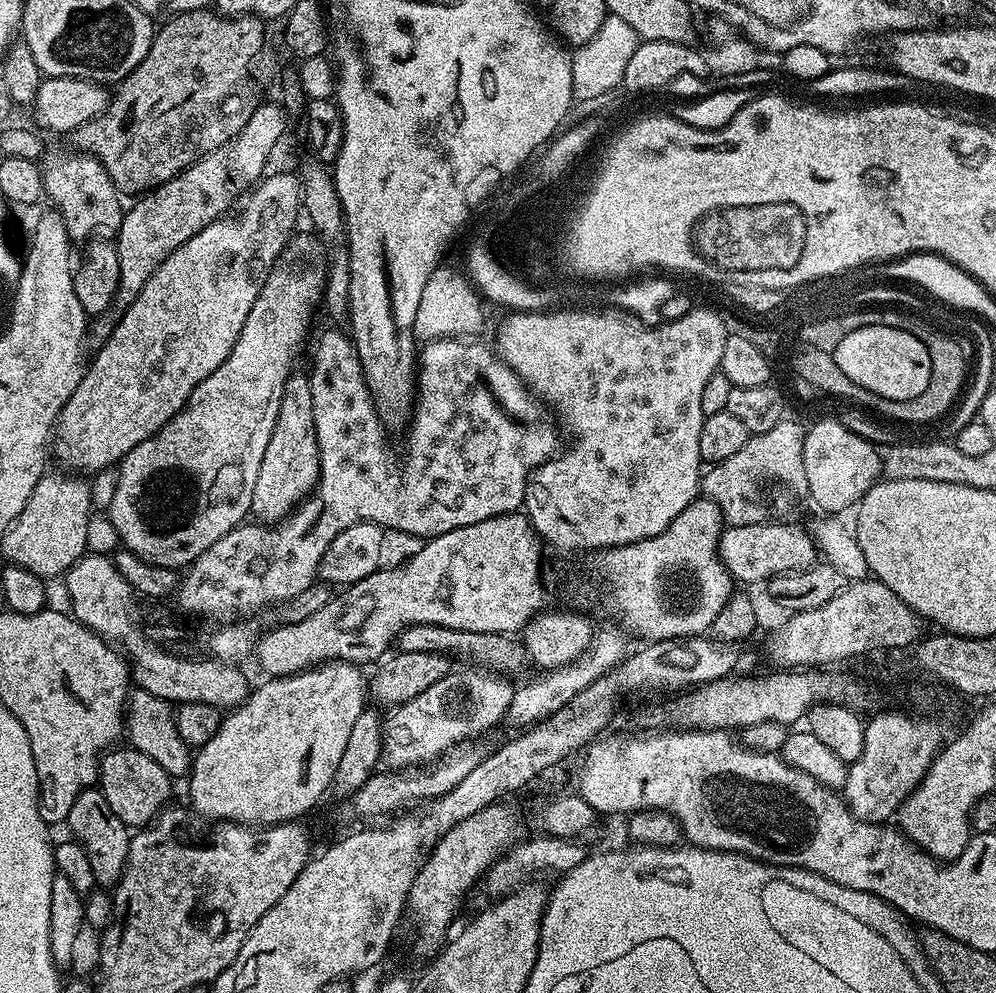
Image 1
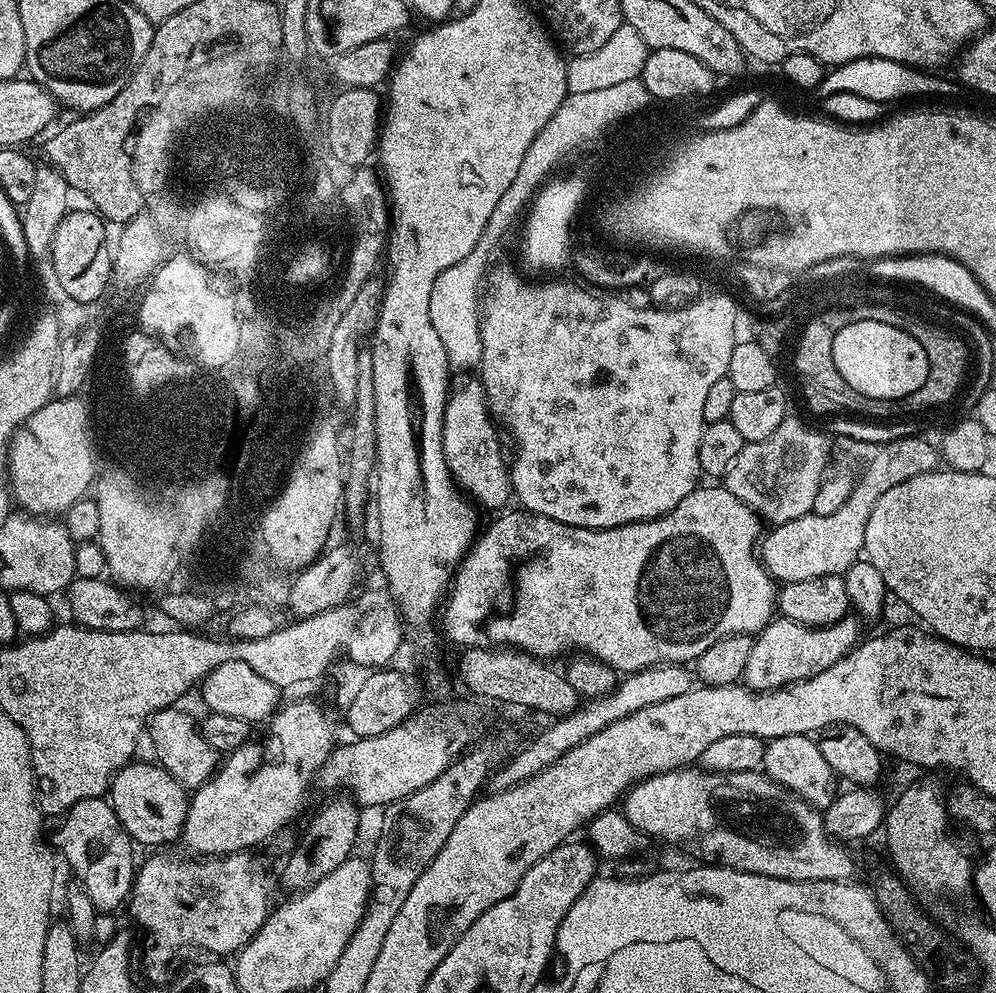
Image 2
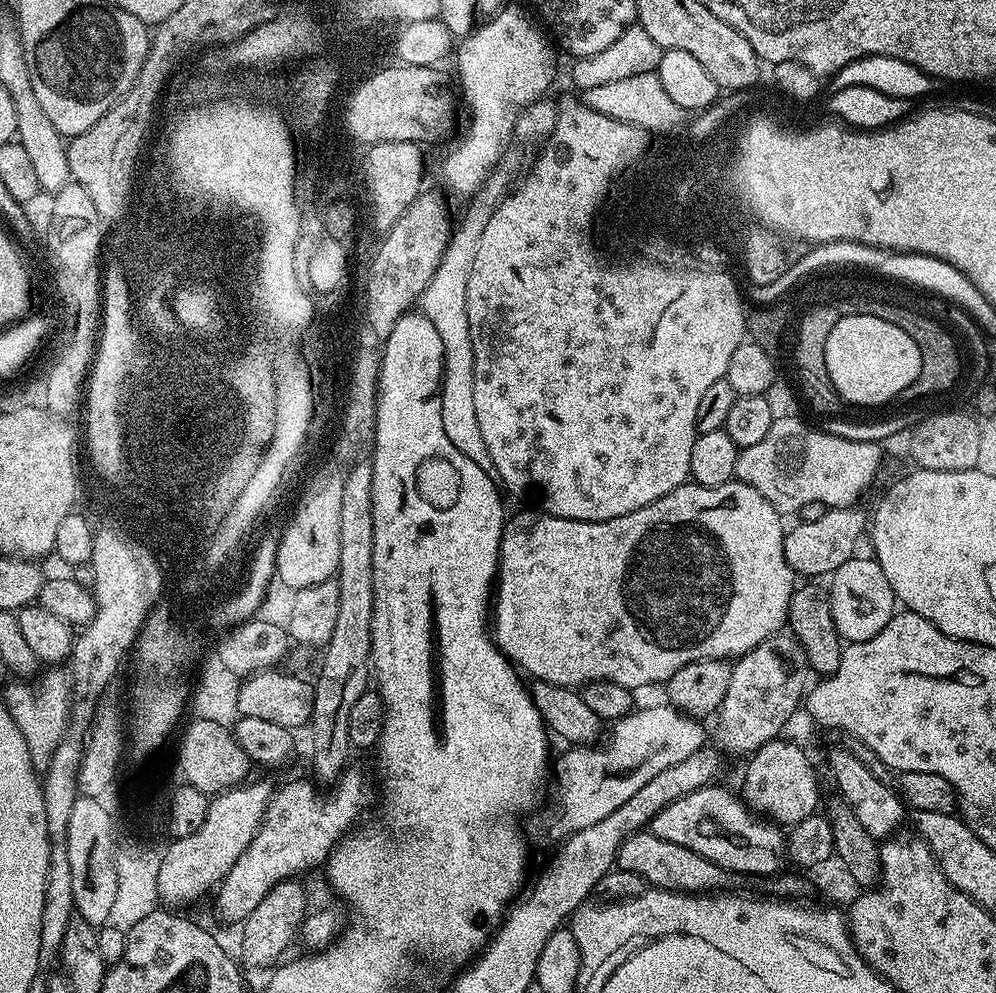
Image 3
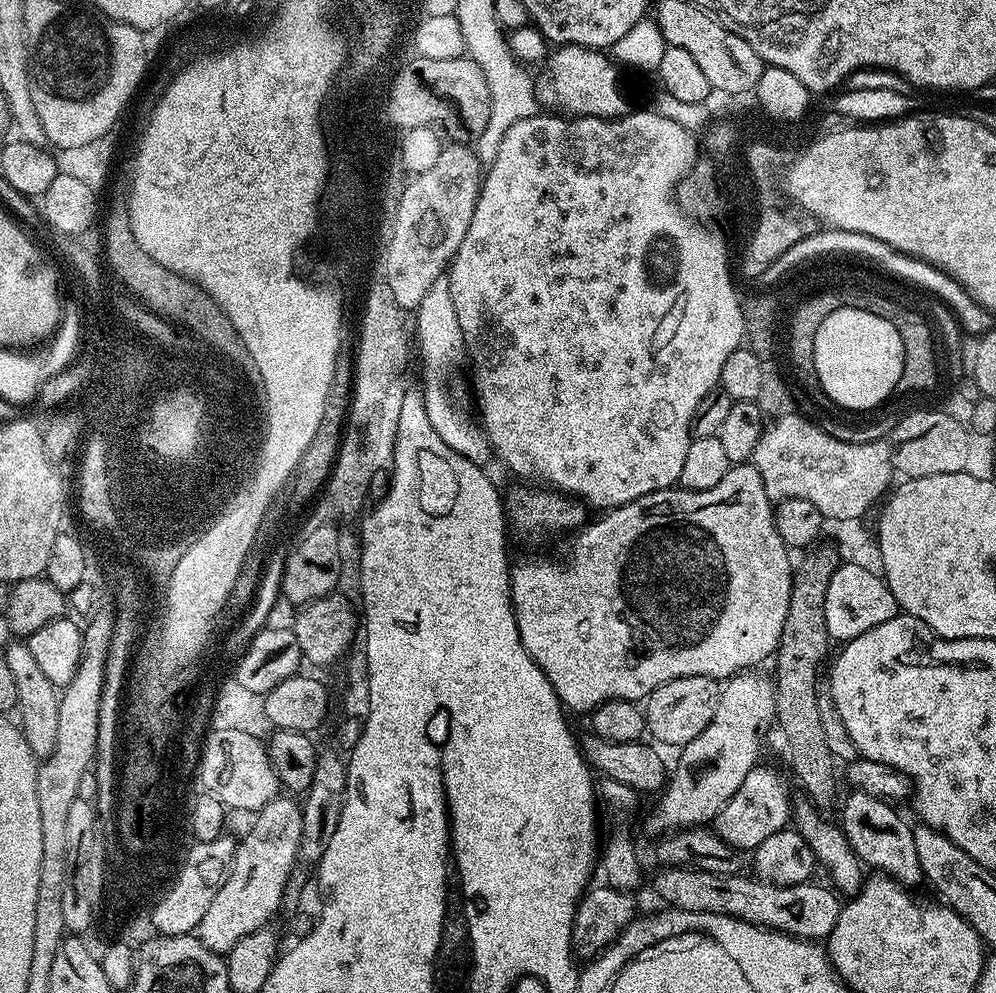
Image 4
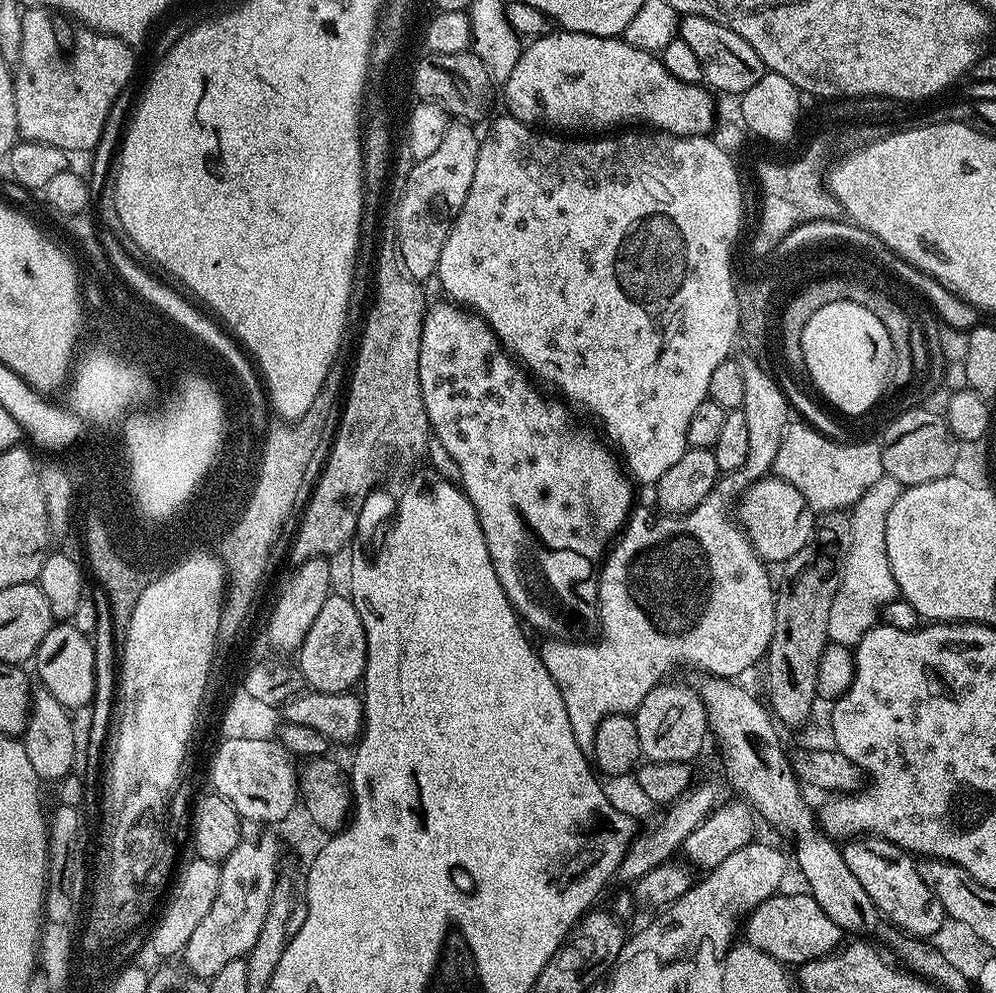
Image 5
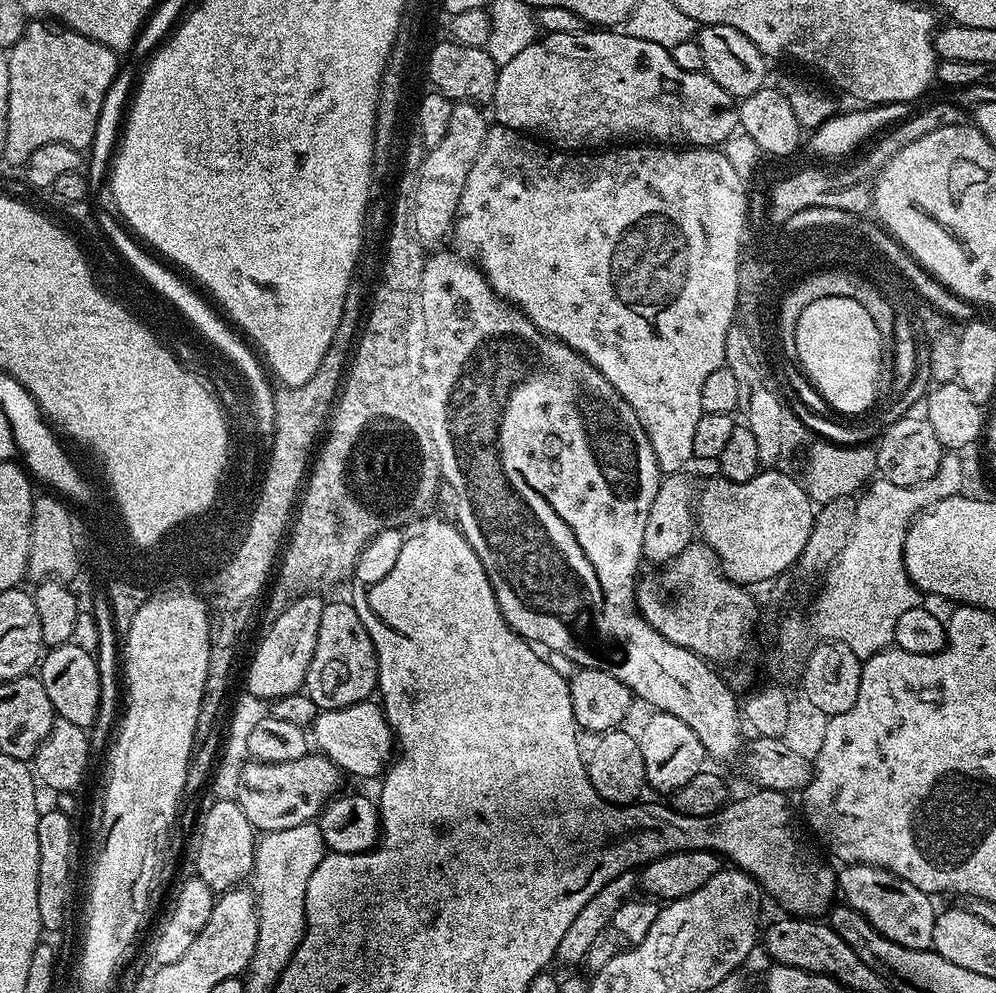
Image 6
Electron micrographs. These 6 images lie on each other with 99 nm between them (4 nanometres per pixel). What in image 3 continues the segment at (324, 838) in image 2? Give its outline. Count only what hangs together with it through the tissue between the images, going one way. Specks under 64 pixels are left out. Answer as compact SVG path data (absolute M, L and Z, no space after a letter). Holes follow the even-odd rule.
M293 878L278 882L278 886L274 886L270 890L270 894L266 894L266 898L262 898L262 902L258 902L258 906L254 909L254 914L250 914L245 918L240 932L240 956L238 952L238 960L245 969L248 968L268 968L281 963L284 951L292 942L292 938L301 931L304 923L304 917L309 915L308 908L308 892L299 884L299 879Z

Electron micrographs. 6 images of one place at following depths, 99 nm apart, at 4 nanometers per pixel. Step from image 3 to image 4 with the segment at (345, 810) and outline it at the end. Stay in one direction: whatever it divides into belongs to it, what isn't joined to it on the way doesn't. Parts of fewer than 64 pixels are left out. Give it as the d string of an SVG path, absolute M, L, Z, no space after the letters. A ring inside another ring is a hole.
M277 796L275 799L271 800L266 807L261 808L260 811L253 817L254 822L251 824L248 832L242 836L237 841L236 850L234 858L232 859L231 869L228 871L228 877L226 882L222 882L222 890L218 890L218 894L214 894L214 902L210 902L209 908L206 910L206 915L202 917L202 922L200 923L198 929L198 935L200 941L204 943L210 950L219 952L221 954L227 954L231 948L234 947L242 938L246 938L246 934L254 934L254 930L265 927L269 923L268 919L271 918L275 912L279 913L281 911L281 903L283 900L283 890L287 883L287 878L294 865L297 863L299 840L301 839L301 822L302 822L302 809L301 805L293 797Z

